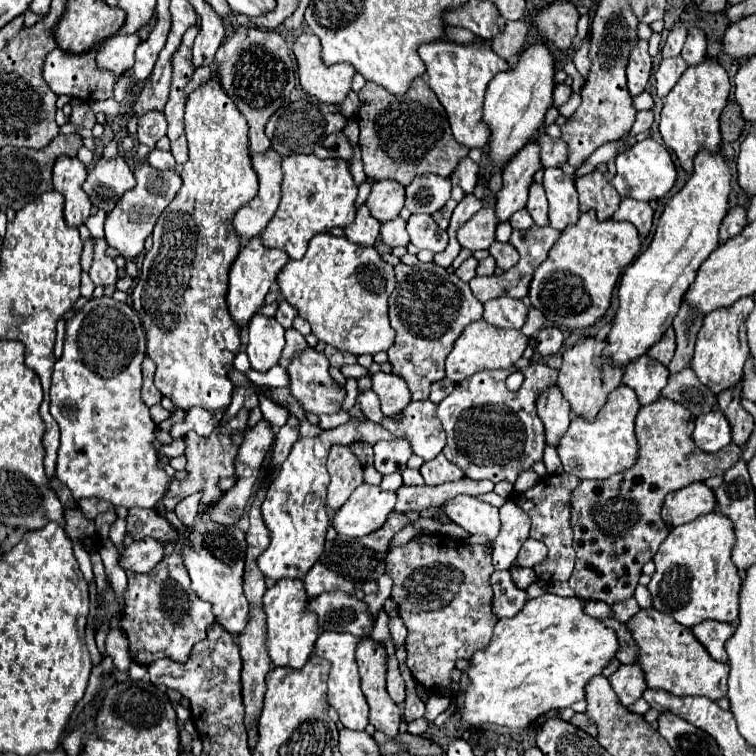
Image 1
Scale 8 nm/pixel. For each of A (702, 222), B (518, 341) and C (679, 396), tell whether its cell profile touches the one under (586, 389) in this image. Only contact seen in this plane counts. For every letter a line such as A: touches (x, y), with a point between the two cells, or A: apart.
A: touches (604, 351)
B: apart
C: apart

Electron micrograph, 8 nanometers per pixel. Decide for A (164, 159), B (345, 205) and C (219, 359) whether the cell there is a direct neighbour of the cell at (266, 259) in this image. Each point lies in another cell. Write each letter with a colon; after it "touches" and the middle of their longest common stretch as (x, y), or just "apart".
A: apart
B: touches (273, 247)
C: touches (227, 291)

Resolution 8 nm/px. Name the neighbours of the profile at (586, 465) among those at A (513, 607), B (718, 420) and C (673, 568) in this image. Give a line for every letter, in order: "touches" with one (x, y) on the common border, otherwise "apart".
A: apart
B: apart
C: apart

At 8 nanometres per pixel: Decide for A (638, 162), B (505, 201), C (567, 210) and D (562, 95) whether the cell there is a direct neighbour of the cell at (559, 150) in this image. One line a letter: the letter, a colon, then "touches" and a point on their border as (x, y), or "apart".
A: apart
B: touches (538, 153)
C: touches (552, 167)
D: apart

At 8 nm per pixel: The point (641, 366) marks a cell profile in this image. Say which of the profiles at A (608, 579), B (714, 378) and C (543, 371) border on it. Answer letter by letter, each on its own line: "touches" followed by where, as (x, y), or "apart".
A: touches (651, 402)
B: apart
C: apart

